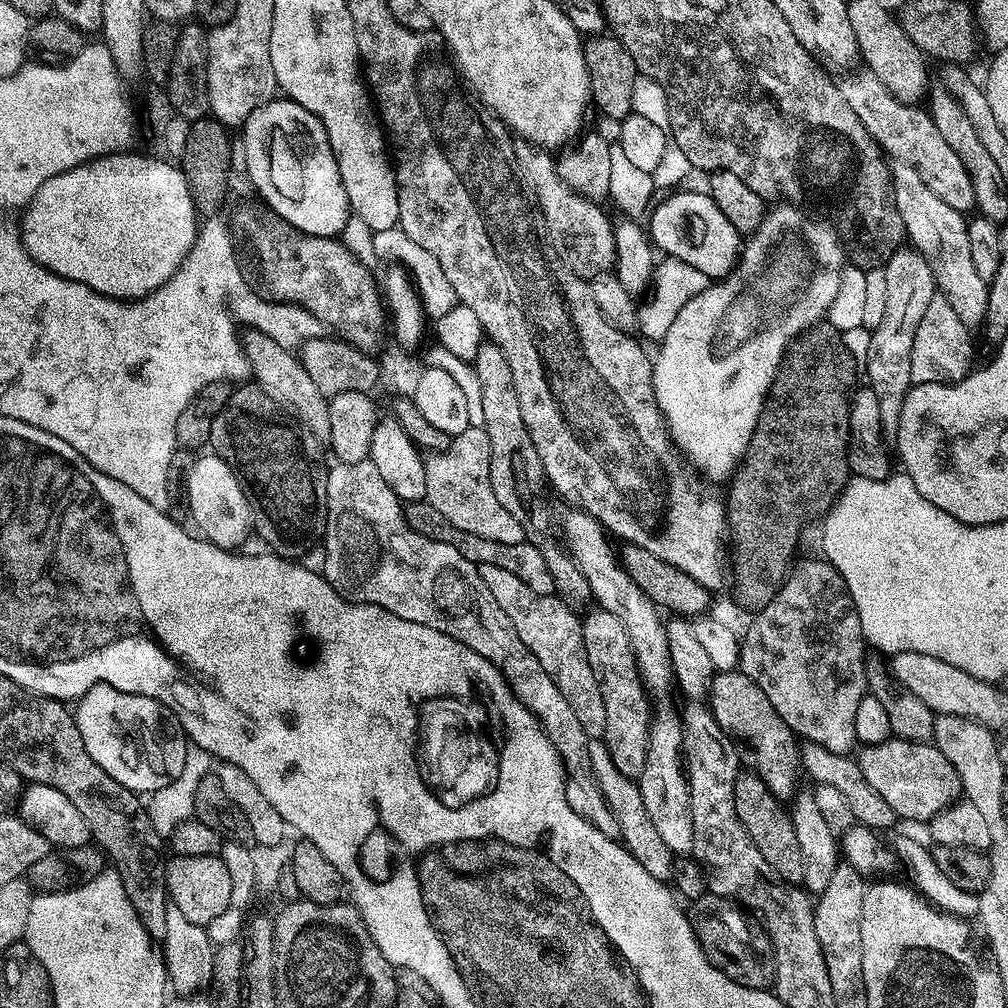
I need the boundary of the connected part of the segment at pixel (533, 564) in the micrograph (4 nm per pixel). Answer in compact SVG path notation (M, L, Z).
M427 499L414 500L403 505L404 517L414 530L414 534L422 534L422 538L430 538L434 542L446 542L446 546L454 546L466 562L474 562L477 566L485 564L486 566L499 566L500 569L506 570L509 574L514 574L534 590L534 594L550 596L554 593L554 577L550 575L550 569L546 567L546 562L542 554L532 544L527 542L506 546L506 542L490 542L490 538L478 538L478 534L469 534L467 530L458 530L445 516L438 514L434 506L430 506Z

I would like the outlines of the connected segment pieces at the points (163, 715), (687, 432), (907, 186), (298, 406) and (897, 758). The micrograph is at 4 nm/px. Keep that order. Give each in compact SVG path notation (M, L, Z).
M96 684L85 696L79 697L76 706L74 715L78 730L82 734L82 742L90 758L94 758L94 762L102 766L102 770L106 770L110 778L114 778L114 782L122 782L122 786L137 794L151 794L170 785L170 782L182 773L190 741L182 734L180 725L176 723L176 717L169 714L164 705L154 698L123 692L109 684Z
M781 205L765 215L760 227L747 237L743 245L740 259L729 276L717 279L709 283L702 294L690 298L682 310L678 310L678 318L674 318L670 330L664 335L662 343L659 345L660 353L655 353L652 365L652 385L654 386L654 398L660 407L660 413L664 416L664 423L668 425L668 434L672 438L672 443L676 445L681 453L686 454L686 460L693 469L697 468L704 476L709 476L712 480L727 481L735 473L739 463L744 458L744 451L754 434L754 426L758 422L760 412L764 409L764 399L768 397L768 385L776 377L776 371L780 368L780 362L784 357L784 351L788 348L788 343L795 336L800 335L805 328L821 323L827 317L828 306L833 301L833 296L837 292L838 278L841 268L845 267L846 257L841 243L838 241L838 233L831 223L823 222L819 224L816 220L811 220L808 216L803 216L803 211L793 208L791 205Z
M900 164L892 168L892 189L898 212L902 214L904 235L910 241L911 247L926 258L927 265L934 274L937 291L950 303L954 314L958 314L962 324L969 330L981 327L985 314L988 313L989 283L979 277L978 270L971 261L968 220L961 212L942 202L942 199L922 182L918 170L910 165Z
M248 330L245 336L243 333L242 347L244 357L248 360L251 379L274 403L285 410L291 410L295 419L303 424L317 441L328 442L330 440L329 397L323 396L318 386L314 386L310 374L306 374L299 359L293 353L291 356L274 337L275 335L259 330Z
M893 738L881 744L865 744L859 752L862 778L870 782L870 790L876 791L901 821L933 820L943 808L961 799L958 770L946 762L946 754L942 754L935 743L919 744Z

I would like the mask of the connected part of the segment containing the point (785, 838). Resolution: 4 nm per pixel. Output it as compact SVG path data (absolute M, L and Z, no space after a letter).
M744 770L736 777L734 786L734 806L746 834L758 846L762 858L770 866L772 873L779 880L797 886L803 885L806 866L802 866L802 850L798 847L798 834L794 834L794 822L789 809L768 789L766 782L751 770Z

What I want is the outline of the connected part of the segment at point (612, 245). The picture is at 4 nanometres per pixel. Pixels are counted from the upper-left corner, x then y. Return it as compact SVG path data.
M519 138L513 139L512 145L518 158L518 175L524 181L524 185L536 196L536 205L542 210L548 238L552 241L552 246L556 249L560 261L577 276L585 278L595 278L601 274L611 273L616 263L616 230L613 221L608 221L607 214L600 209L603 207L597 201L579 196L566 186L562 178L558 178L556 160L551 151Z

